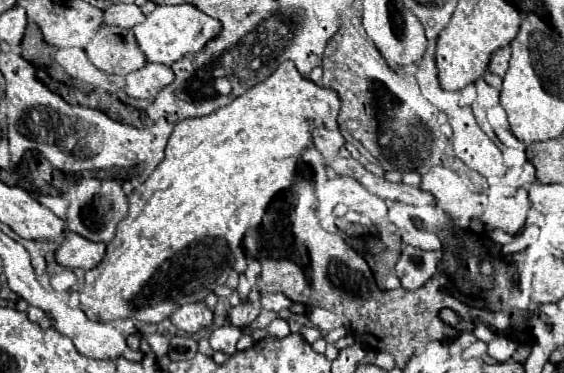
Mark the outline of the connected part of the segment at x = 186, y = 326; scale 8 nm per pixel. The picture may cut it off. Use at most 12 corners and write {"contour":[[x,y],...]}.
{"contour":[[186,303],[170,315],[172,325],[198,333],[212,323],[204,303]]}

